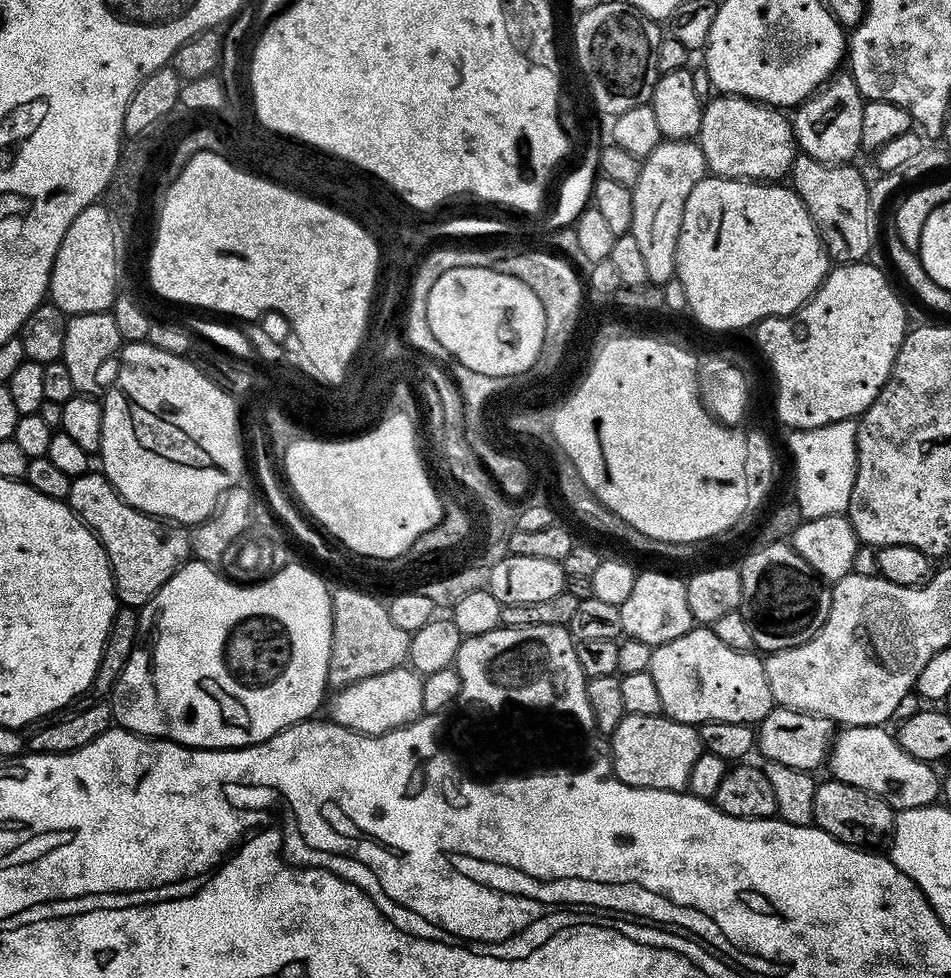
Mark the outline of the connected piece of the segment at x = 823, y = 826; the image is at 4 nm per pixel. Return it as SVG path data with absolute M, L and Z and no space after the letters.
M821 779L814 790L814 814L812 824L838 842L851 848L879 849L879 844L889 839L896 825L897 813L888 805L887 799L858 786L850 786L841 780Z

